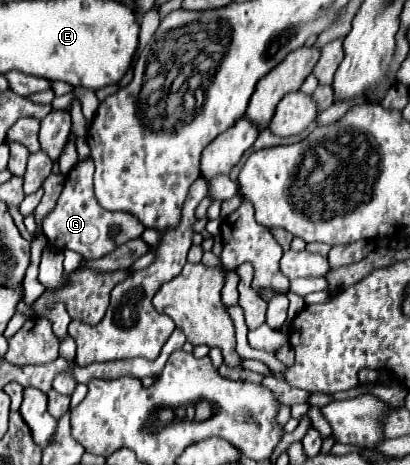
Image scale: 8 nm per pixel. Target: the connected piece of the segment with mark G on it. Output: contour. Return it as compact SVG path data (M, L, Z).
M91 155L83 161L79 161L65 179L63 185L63 193L57 199L57 205L53 207L53 211L43 219L43 233L49 239L49 245L55 249L71 249L77 251L79 255L83 255L85 261L89 259L101 259L105 255L109 255L111 251L115 251L119 245L141 237L145 231L145 225L131 213L123 213L123 211L107 211L103 209L95 195L93 195L93 159Z

